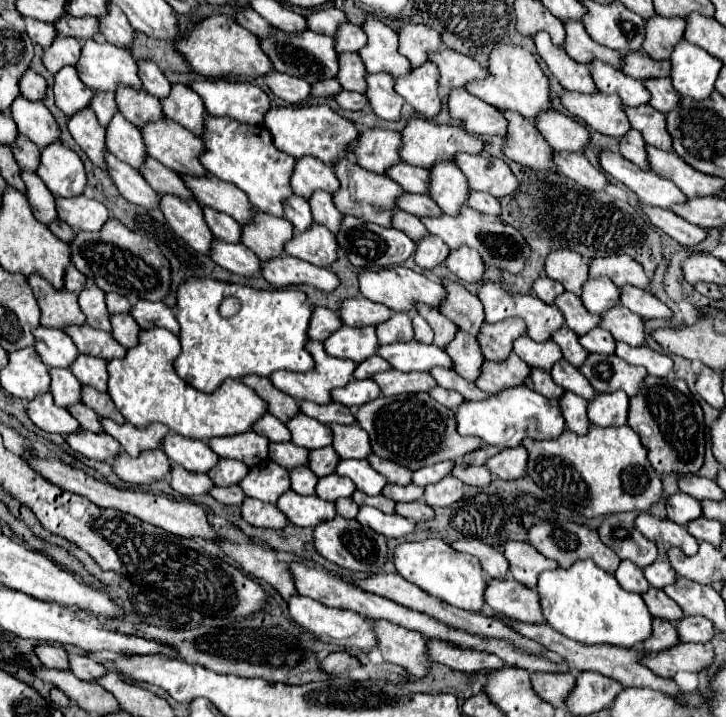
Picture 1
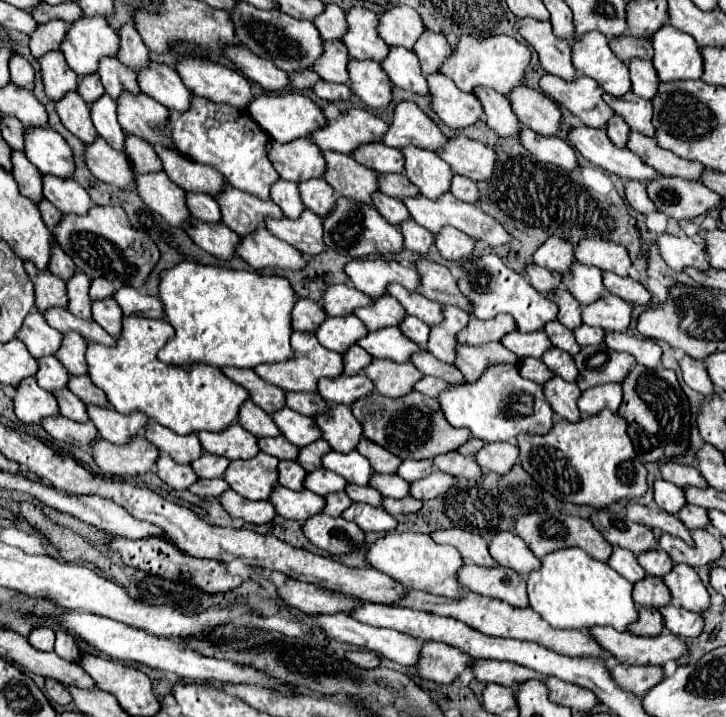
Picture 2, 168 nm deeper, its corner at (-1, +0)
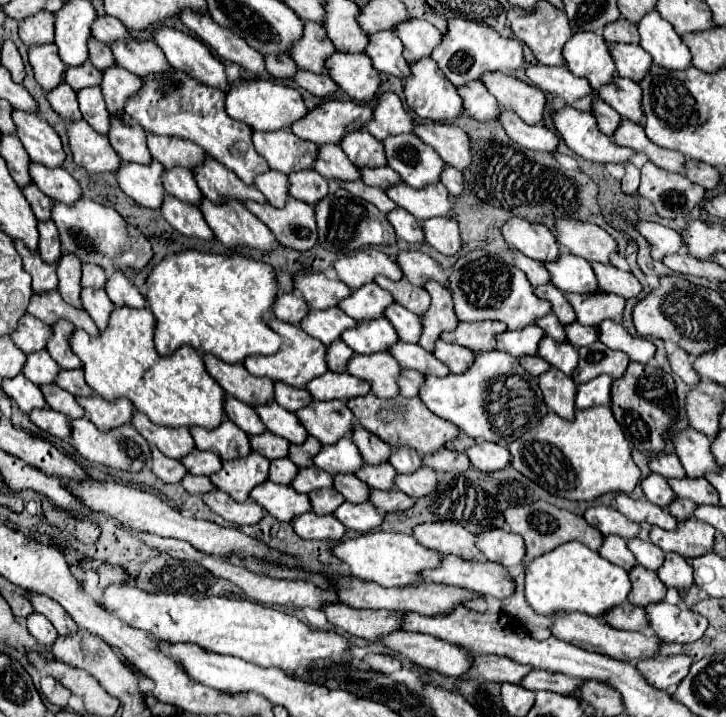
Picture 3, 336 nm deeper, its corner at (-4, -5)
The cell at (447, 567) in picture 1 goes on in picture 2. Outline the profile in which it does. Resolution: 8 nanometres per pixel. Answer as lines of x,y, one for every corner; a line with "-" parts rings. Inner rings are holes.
391,531
391,533
379,537
377,541
373,541
371,545
367,545
365,561
373,569
389,575
393,581
397,581
409,589
419,589
419,591
425,591
431,595
447,595
447,597
461,591
461,587
455,579
455,571
459,571
459,567
463,567
459,551
451,545
435,543
425,533

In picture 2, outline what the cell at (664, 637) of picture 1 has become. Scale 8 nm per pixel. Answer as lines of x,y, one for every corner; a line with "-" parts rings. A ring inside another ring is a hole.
639,607
637,613
639,613
639,619
635,623
631,623
631,627
629,627
631,633
639,633
639,635
645,635
645,637
653,637
655,633
661,633
663,631
663,619
657,613
657,609

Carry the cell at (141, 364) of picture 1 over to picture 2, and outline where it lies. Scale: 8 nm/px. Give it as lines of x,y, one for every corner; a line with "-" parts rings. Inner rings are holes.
137,315
123,317
121,337
113,347
87,341
85,359
91,381
105,391
107,401
119,411
143,411
163,427
185,435
197,431
223,431
237,423
239,407
247,401
247,391
231,383
219,369
205,363
171,367
157,359
157,351
171,337
171,325
165,319
145,319

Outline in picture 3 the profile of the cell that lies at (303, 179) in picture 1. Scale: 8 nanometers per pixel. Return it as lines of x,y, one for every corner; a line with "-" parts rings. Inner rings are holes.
292,130
278,132
254,132
254,148
264,156
270,168
290,174
306,168
314,168
318,146
292,134

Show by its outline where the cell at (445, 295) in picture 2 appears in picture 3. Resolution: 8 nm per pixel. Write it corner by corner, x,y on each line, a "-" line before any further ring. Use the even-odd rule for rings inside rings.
404,250
398,254
398,264
400,264
404,276
408,278
408,282
414,286
422,288
426,282
436,280
438,284
448,288
448,274
444,272
444,268
422,252

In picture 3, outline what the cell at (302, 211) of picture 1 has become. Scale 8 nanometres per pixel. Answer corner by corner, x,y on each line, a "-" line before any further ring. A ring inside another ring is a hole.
268,170
260,176
256,176
254,180
254,186
268,198
268,202
276,208
282,208
288,200
288,176
284,176
282,172
276,172
276,170

